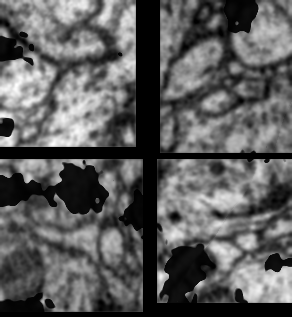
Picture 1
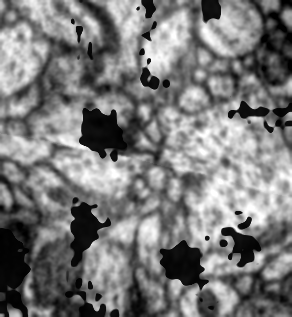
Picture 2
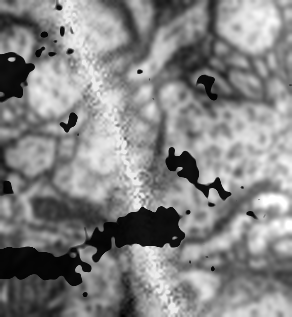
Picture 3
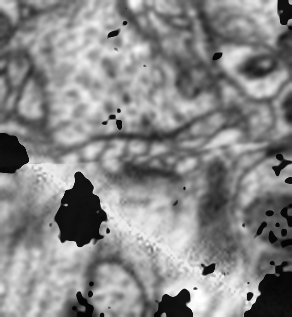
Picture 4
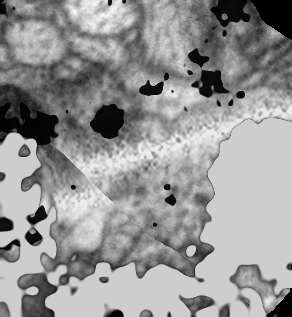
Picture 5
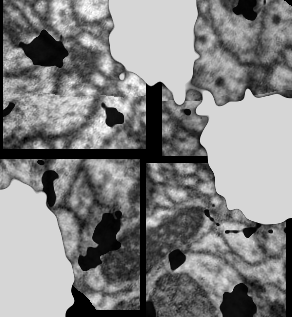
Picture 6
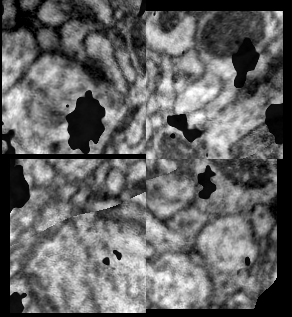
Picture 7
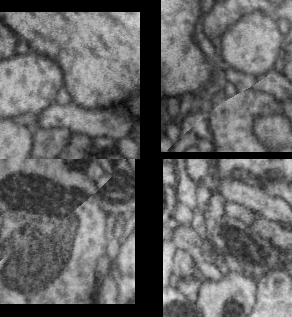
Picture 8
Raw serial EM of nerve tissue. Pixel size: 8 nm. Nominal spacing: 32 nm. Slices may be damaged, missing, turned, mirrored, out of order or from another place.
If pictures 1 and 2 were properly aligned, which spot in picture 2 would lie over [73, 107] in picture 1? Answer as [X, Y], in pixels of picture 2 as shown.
[66, 107]

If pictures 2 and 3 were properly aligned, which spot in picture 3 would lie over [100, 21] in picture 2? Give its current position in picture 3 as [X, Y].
[116, 20]

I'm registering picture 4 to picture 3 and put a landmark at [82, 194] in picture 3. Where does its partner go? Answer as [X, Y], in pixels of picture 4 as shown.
[196, 219]

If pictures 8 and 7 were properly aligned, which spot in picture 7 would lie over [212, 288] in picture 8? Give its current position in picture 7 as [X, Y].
[171, 47]

